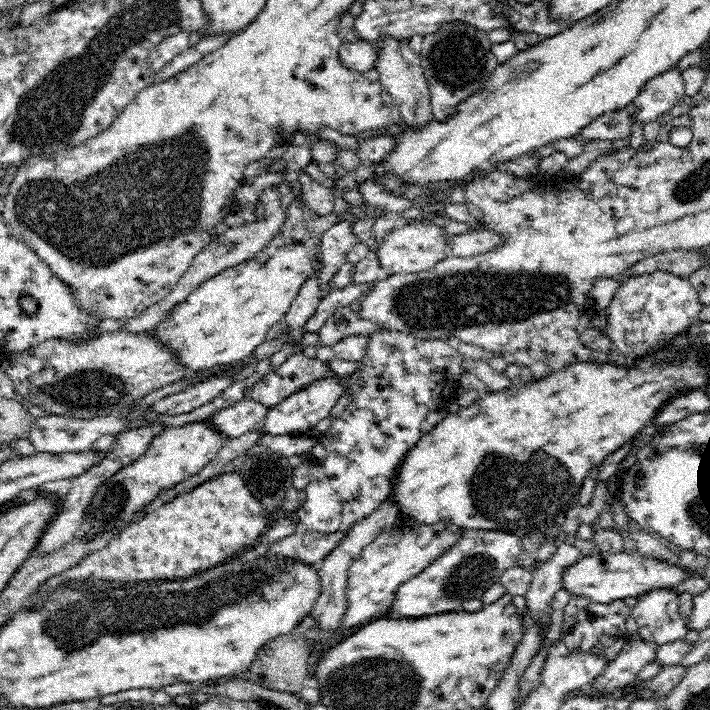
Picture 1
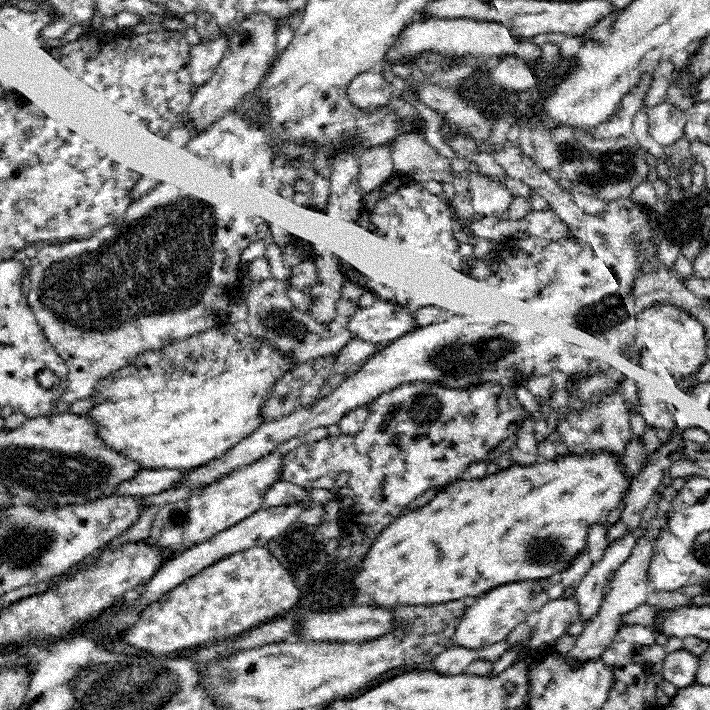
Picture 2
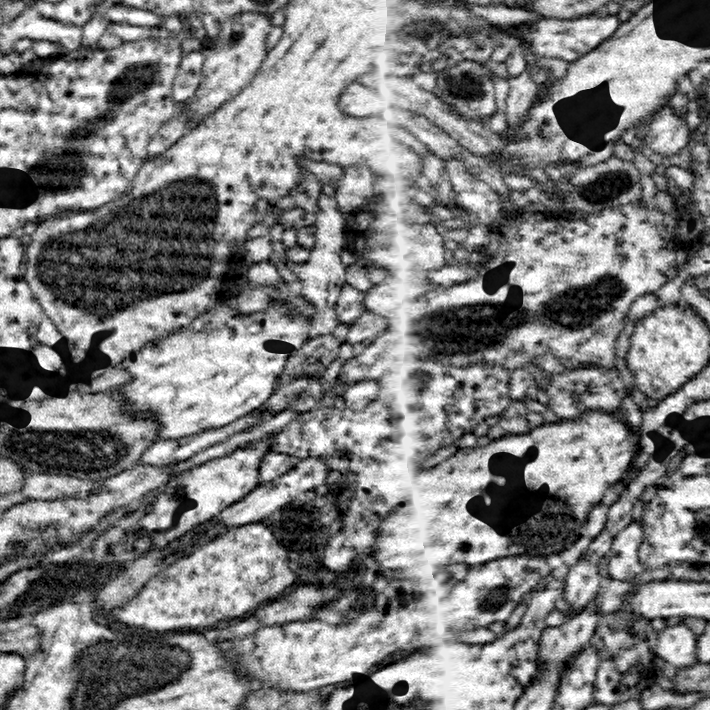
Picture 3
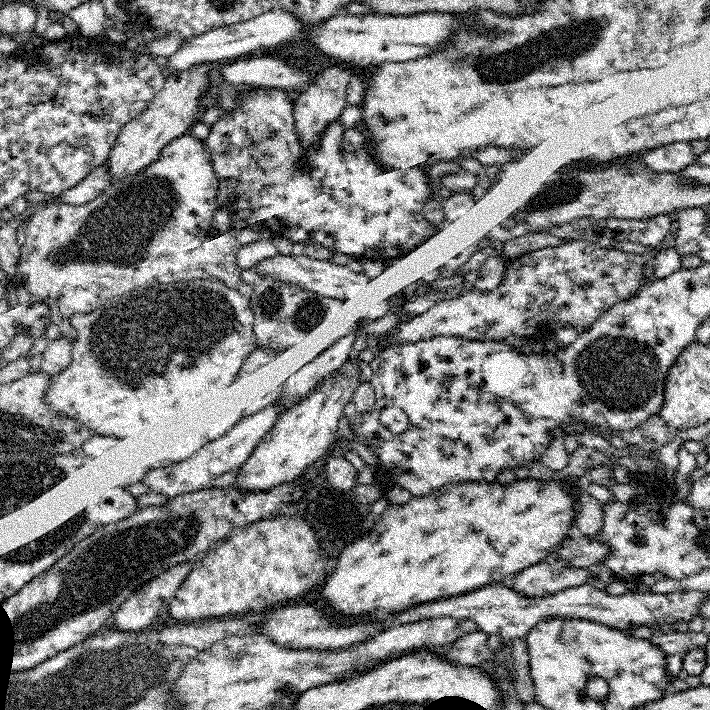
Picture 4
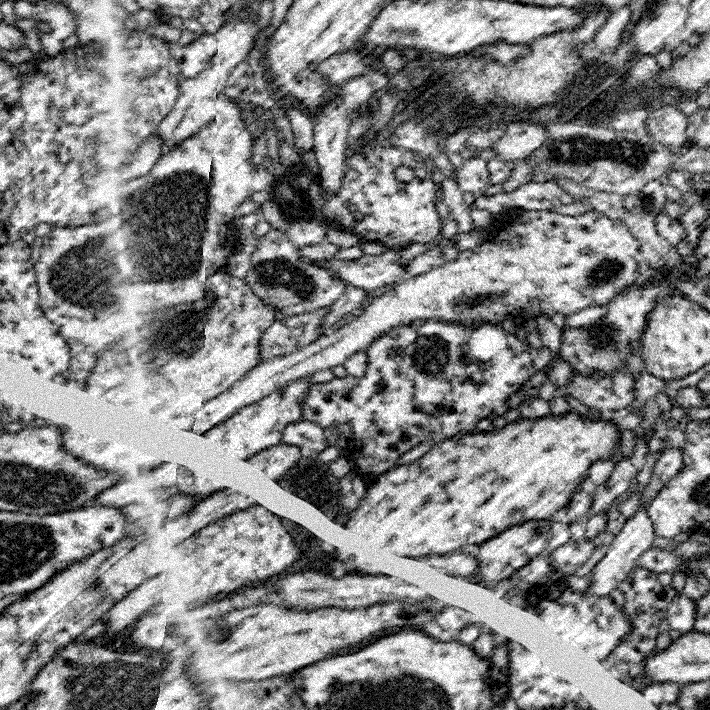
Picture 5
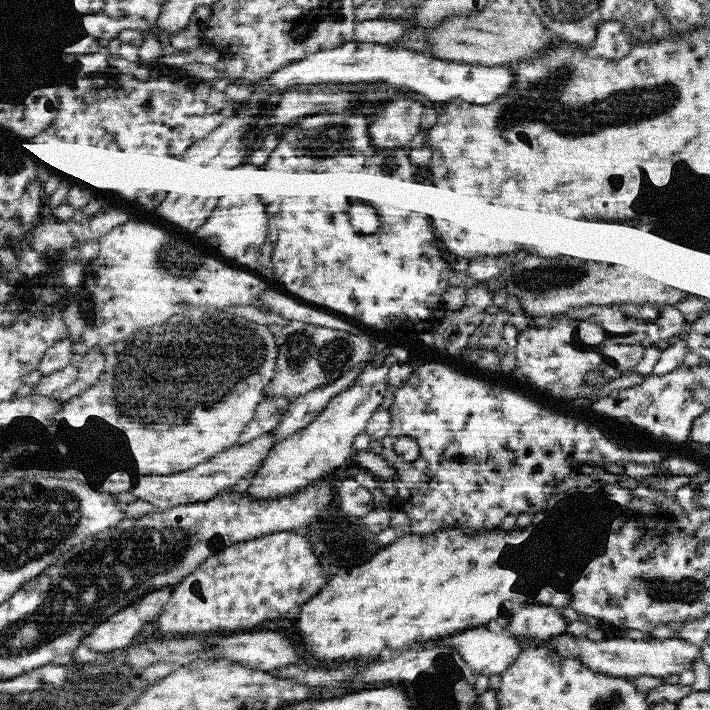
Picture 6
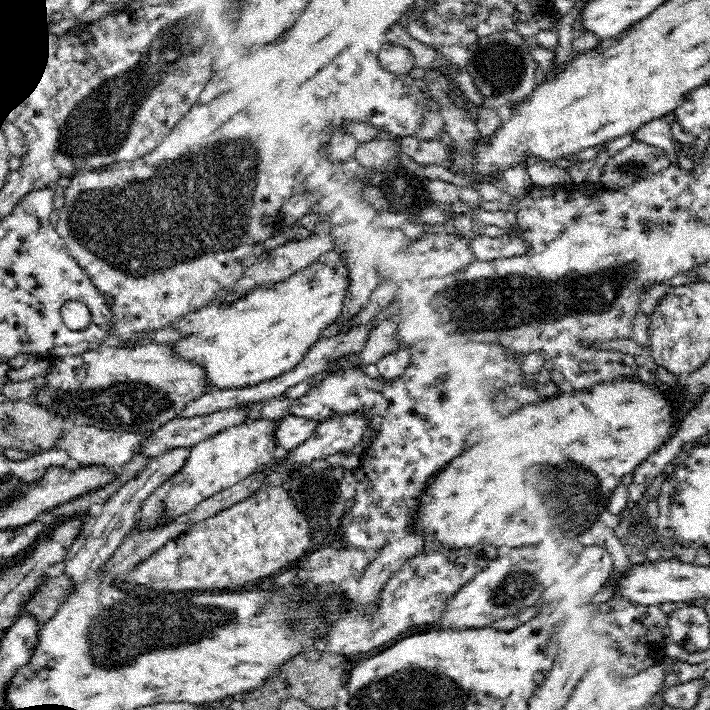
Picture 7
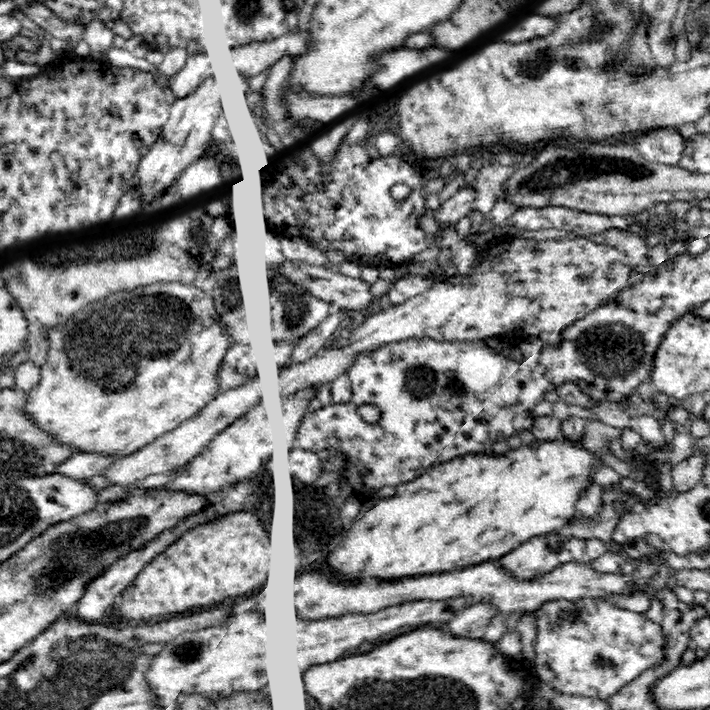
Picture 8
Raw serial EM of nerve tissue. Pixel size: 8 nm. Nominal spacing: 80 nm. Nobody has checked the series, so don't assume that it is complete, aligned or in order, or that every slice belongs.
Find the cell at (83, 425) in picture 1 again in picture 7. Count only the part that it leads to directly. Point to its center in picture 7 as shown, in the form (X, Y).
(86, 445)

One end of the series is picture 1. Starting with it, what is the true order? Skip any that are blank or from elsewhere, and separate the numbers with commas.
1, 7, 3, 2, 5, 8, 4, 6

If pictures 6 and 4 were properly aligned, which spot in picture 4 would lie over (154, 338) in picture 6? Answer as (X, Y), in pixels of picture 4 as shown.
(121, 309)

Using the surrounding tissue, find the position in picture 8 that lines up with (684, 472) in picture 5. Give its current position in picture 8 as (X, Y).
(696, 490)

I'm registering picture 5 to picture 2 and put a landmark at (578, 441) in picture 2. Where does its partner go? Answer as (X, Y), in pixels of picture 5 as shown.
(581, 389)

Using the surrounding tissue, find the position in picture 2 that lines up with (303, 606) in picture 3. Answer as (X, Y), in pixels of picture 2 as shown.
(303, 624)

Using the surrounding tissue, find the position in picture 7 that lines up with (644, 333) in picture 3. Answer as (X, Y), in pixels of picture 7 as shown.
(670, 314)

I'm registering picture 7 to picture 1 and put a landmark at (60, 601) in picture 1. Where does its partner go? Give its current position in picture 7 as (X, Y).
(100, 611)

